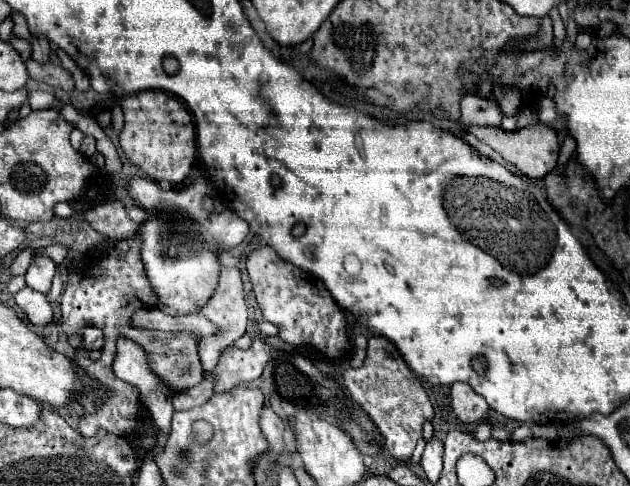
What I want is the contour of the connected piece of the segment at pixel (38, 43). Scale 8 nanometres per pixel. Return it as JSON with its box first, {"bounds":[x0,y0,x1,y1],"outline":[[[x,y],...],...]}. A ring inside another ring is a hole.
{"bounds":[32,34,50,62],"outline":[[[32,34],[32,58],[38,62],[48,62],[48,54],[50,54],[50,44],[44,36],[34,36]]]}

